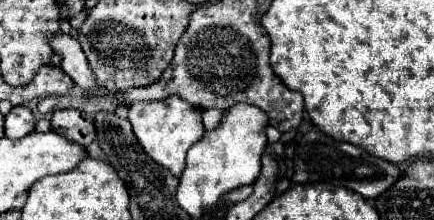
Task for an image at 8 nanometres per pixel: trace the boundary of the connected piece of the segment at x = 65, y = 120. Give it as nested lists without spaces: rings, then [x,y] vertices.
[[[56,109],[50,121],[56,133],[60,133],[66,139],[72,139],[82,147],[90,145],[96,137],[94,121],[80,109]]]

